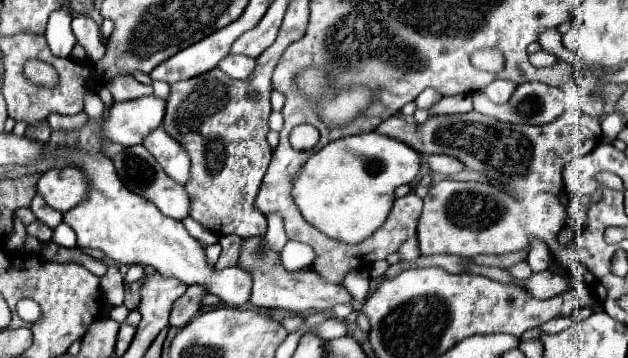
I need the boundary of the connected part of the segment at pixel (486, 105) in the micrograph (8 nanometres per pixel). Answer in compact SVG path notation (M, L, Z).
M522 83L516 87L508 103L492 103L484 93L472 93L474 109L488 117L500 119L504 123L524 123L524 125L546 125L562 113L562 105L554 109L554 101L560 103L560 93L544 83Z

